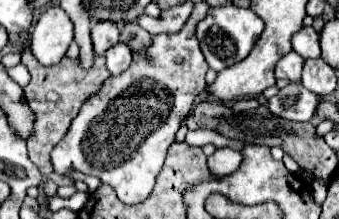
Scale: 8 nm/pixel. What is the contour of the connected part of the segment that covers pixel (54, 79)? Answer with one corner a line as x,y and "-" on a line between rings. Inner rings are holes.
26,50
26,52
22,52
22,64
28,68
28,72
32,76
28,86
24,88
24,96
26,96
28,106
36,114
34,134
28,138
28,152
30,152
30,160
38,166
38,170
44,176
48,176
48,174
52,174
52,164
50,164
52,148
68,132
68,126
70,126
72,118
78,114
82,102
86,102
86,98
90,98
90,94
96,94
102,88
102,82
110,77
110,73
104,66
104,56
96,56
94,64
86,70
80,66
80,58
64,58
60,64
46,68
38,60
34,60
30,50

